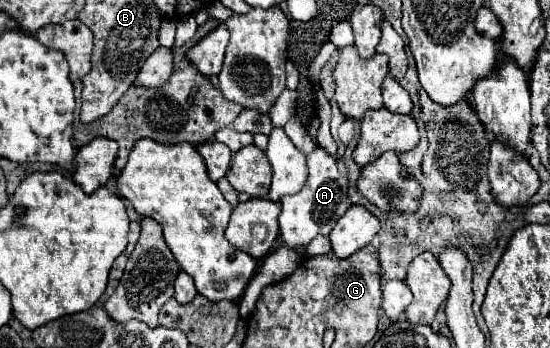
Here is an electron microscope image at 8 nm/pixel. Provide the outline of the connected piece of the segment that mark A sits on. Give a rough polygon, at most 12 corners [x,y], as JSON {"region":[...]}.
{"region":[[317,147],[309,177],[281,203],[279,239],[293,251],[329,235],[351,205],[335,157]]}

